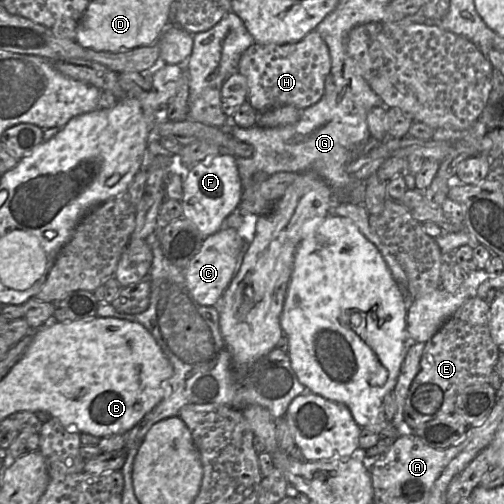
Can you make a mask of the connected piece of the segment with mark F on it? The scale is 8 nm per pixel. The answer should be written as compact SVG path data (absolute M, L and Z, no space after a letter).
M216 155L211 159L197 163L189 171L183 169L182 181L183 197L181 206L183 217L196 226L203 238L222 229L226 217L237 210L243 193L236 157Z

